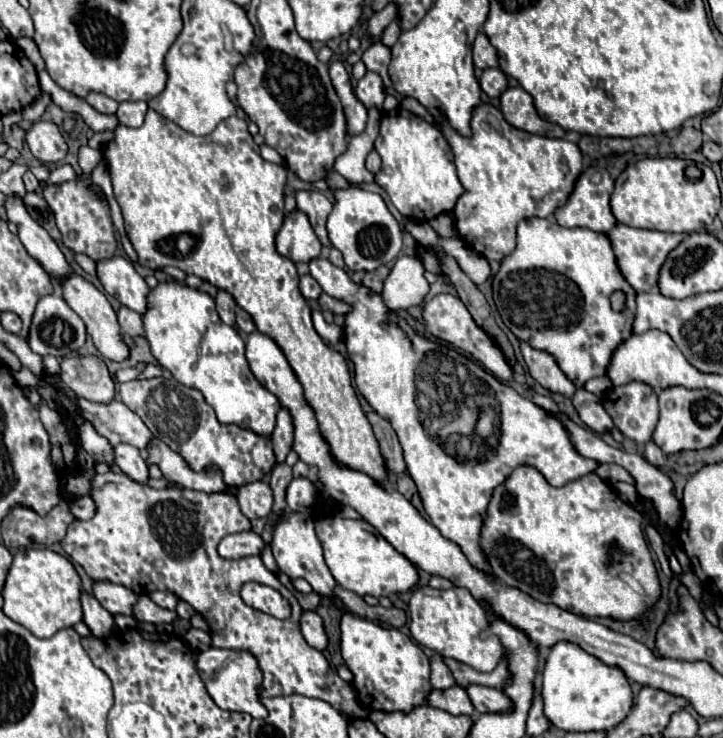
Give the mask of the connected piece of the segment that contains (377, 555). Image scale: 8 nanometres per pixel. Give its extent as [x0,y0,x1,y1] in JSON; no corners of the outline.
[315,517,419,597]

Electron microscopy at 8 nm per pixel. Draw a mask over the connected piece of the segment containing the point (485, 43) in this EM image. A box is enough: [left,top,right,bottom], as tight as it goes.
[472,31,497,69]

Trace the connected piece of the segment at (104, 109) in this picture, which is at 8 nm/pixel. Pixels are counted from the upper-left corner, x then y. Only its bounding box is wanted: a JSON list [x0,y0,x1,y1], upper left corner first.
[85,93,117,113]

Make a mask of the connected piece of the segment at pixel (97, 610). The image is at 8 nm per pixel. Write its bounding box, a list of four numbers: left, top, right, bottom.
[81,593,115,639]

